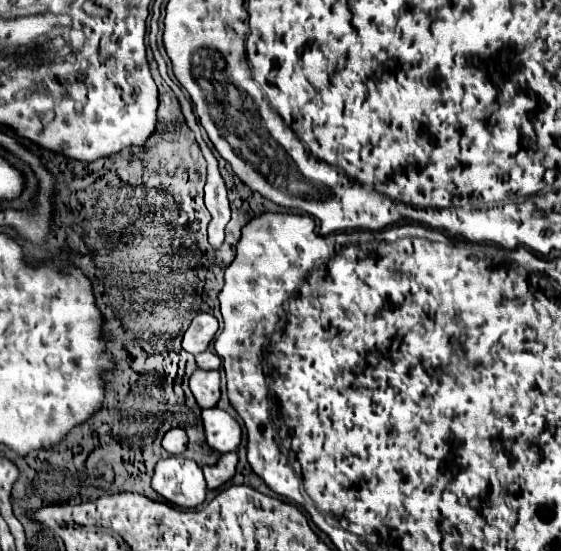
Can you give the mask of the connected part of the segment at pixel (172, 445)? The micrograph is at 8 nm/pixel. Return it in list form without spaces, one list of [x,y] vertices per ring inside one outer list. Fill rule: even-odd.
[[[172,428],[162,438],[162,446],[172,456],[180,456],[186,450],[186,442],[188,442],[188,438],[186,438],[186,432],[182,428]]]

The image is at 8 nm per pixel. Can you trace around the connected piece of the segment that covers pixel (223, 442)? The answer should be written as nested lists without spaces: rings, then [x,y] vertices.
[[[220,408],[202,410],[202,424],[206,432],[206,442],[218,452],[234,452],[240,446],[240,424]]]

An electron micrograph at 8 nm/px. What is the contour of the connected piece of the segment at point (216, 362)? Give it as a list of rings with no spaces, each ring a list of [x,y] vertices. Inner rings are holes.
[[[206,350],[206,352],[196,356],[196,364],[198,364],[198,368],[216,368],[218,370],[220,368],[220,356]]]

